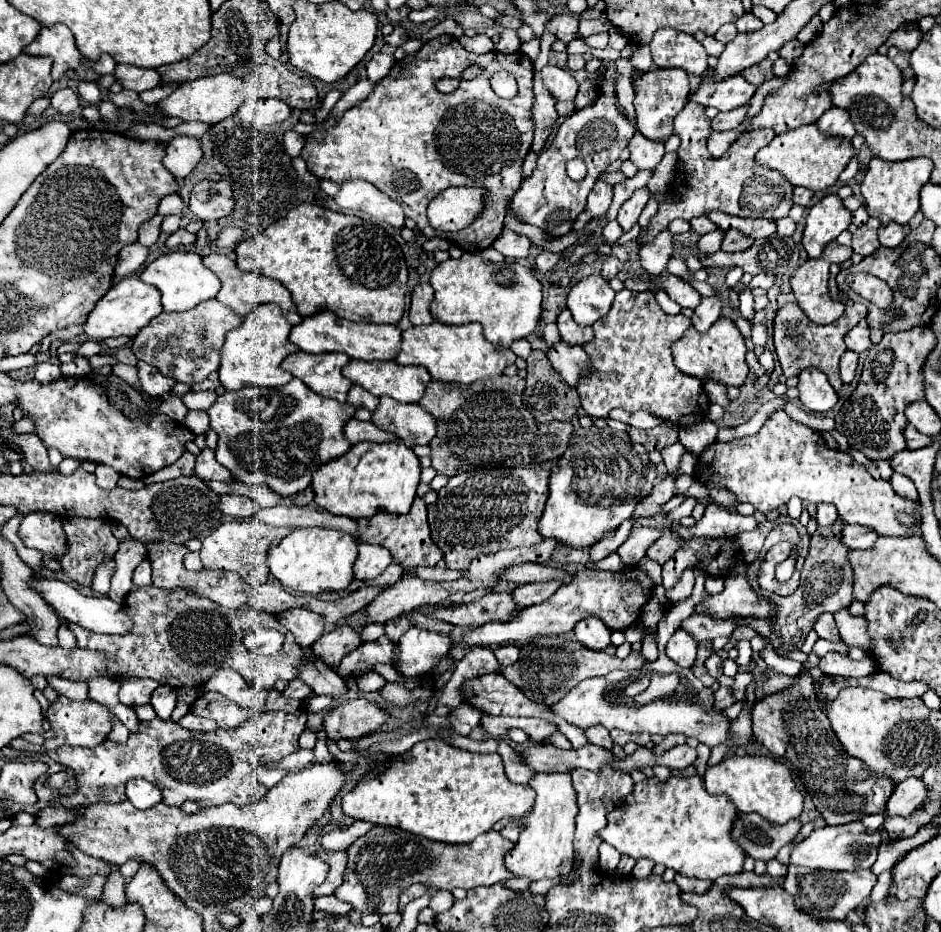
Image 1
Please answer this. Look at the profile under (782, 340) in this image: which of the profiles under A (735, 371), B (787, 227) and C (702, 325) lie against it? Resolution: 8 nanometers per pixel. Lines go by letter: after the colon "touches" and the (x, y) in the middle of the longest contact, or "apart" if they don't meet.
A: apart
B: apart
C: apart

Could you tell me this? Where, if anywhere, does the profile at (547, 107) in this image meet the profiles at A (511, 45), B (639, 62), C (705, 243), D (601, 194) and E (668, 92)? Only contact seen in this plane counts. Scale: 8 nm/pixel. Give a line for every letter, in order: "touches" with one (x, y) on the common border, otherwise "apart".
A: apart
B: apart
C: apart
D: apart
E: apart

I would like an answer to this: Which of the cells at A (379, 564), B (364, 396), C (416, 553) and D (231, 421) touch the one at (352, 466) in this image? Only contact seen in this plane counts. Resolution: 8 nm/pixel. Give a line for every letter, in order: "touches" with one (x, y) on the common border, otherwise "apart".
A: apart
B: apart
C: touches (388, 512)
D: touches (327, 462)

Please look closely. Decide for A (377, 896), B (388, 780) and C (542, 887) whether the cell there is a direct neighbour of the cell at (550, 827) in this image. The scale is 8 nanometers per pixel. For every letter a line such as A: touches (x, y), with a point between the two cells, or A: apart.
A: touches (505, 862)
B: touches (534, 801)
C: touches (549, 878)

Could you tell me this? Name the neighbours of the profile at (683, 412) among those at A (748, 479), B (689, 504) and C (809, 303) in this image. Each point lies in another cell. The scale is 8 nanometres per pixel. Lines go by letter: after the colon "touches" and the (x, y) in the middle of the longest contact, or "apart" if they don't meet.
A: apart
B: apart
C: apart

